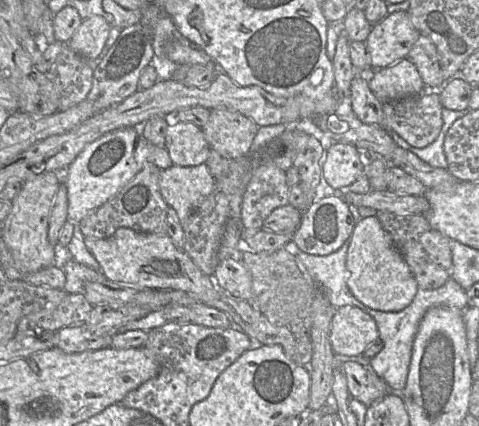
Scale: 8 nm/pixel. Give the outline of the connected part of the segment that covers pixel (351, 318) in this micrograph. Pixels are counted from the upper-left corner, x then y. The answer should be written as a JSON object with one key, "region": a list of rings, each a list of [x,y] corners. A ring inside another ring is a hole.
{"region":[[[356,306],[336,308],[331,320],[331,345],[338,358],[361,356],[379,339],[375,319]]]}

